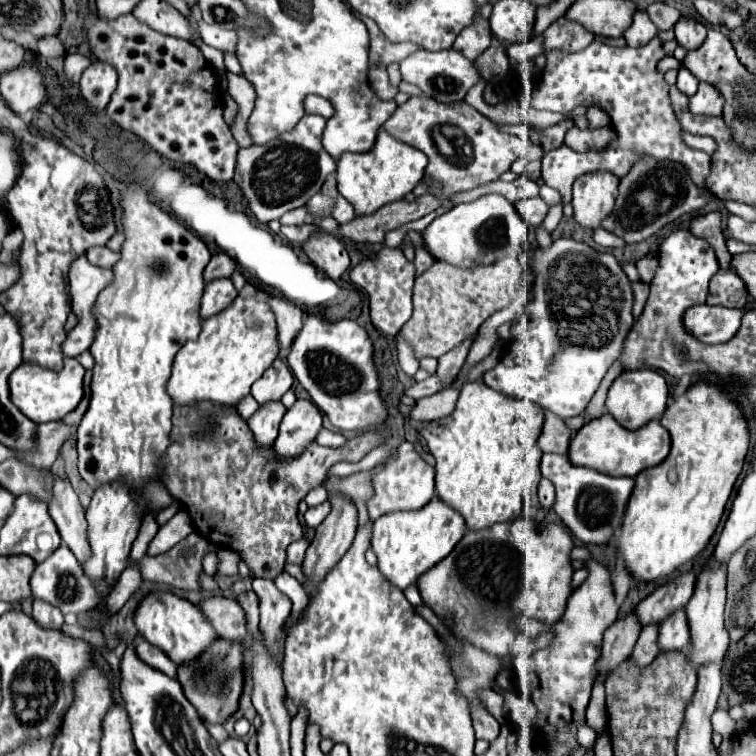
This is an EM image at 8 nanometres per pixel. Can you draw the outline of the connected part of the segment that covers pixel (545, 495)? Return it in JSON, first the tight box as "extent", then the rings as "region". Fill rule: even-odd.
{"extent":[539,478,555,508],"region":[[[541,478],[539,482],[539,504],[543,508],[551,508],[555,502],[555,488],[547,478]]]}

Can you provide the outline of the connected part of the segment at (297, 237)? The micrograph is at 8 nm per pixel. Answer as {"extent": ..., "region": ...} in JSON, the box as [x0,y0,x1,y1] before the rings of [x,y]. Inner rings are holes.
{"extent":[281,224,317,244],"region":[[[305,224],[305,226],[281,226],[283,236],[285,236],[289,242],[297,242],[297,244],[303,244],[313,230],[317,230],[317,228],[311,226],[311,224]]]}

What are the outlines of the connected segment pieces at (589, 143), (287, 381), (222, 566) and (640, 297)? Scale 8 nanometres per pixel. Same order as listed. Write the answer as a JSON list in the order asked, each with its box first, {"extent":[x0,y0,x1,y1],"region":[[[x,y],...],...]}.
[{"extent":[565,126,613,152],"region":[[[573,126],[565,134],[565,144],[575,152],[587,152],[587,150],[601,150],[611,142],[611,138],[613,130],[609,126],[599,130],[579,130]]]},{"extent":[251,362,293,404],"region":[[[273,362],[271,368],[265,370],[265,374],[251,386],[251,394],[259,404],[271,402],[271,400],[281,400],[281,396],[291,388],[293,384],[293,374],[289,366],[281,362]]]},{"extent":[217,550,239,576],"region":[[[219,550],[217,552],[219,558],[219,566],[217,566],[217,574],[221,576],[235,576],[237,574],[237,564],[239,564],[239,554],[231,552],[231,550]]]},{"extent":[633,282,649,318],"region":[[[635,282],[633,284],[633,294],[635,294],[635,306],[633,306],[633,314],[635,318],[641,314],[645,302],[647,302],[647,296],[649,296],[649,284],[645,282]]]}]

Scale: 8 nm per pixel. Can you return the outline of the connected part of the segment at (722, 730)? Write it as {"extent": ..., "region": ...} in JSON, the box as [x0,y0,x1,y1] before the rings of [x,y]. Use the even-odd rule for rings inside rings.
{"extent":[713,708,735,736],"region":[[[717,708],[715,714],[713,714],[713,730],[719,732],[721,736],[731,736],[735,732],[735,720],[729,716],[727,710],[723,708]]]}

